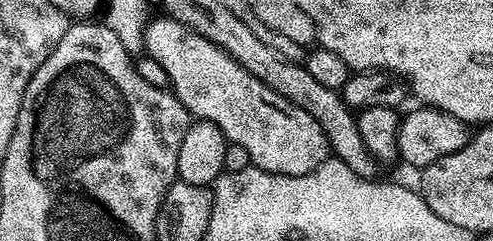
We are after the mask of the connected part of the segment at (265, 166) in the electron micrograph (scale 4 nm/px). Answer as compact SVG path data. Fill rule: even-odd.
M158 16L155 22L154 19L147 21L145 53L152 60L156 60L156 64L160 64L164 72L168 72L172 93L186 105L191 115L195 119L216 124L216 128L224 132L227 142L241 144L257 169L284 176L304 176L320 168L320 164L324 164L331 157L330 145L320 124L316 124L316 120L312 120L312 116L308 116L304 108L292 104L292 100L280 96L280 92L272 92L272 88L256 80L252 72L236 64L232 56L216 48L212 40L184 28L184 24L165 16Z

